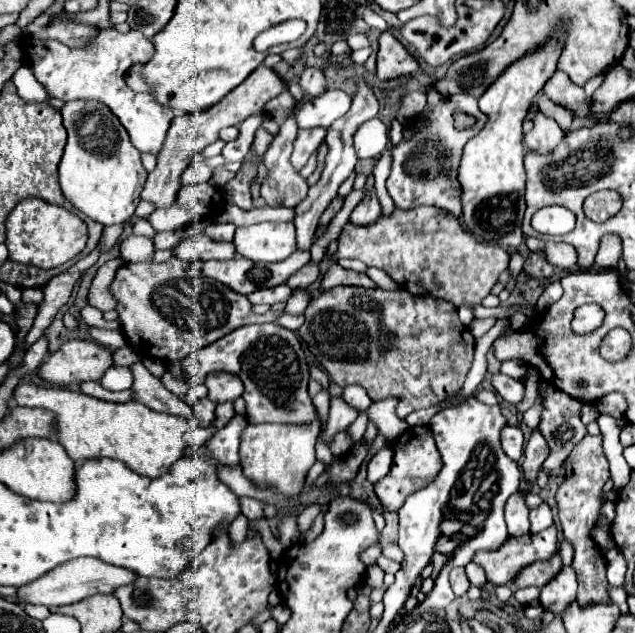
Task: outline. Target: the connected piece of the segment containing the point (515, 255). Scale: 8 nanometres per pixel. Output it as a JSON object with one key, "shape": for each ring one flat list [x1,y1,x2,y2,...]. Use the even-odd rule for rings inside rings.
{"shape":[[510,252,510,272,512,272,512,280,508,282,508,290,512,290,514,288,514,284,516,284,516,276,520,274,520,270,522,270,522,264,524,264,524,256,520,254,520,252]]}

